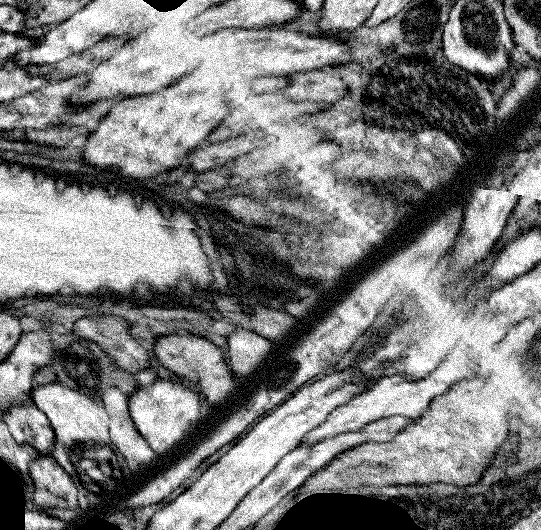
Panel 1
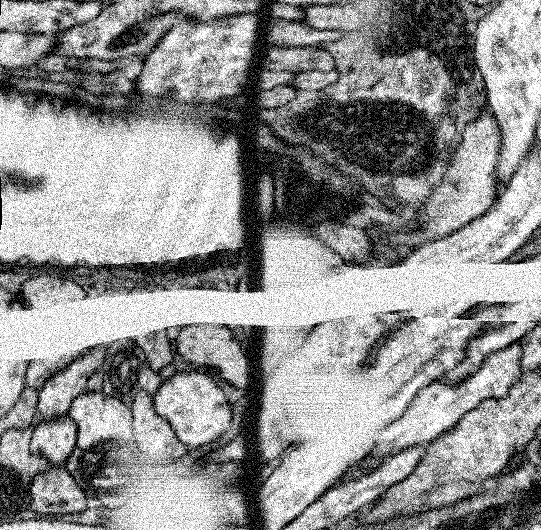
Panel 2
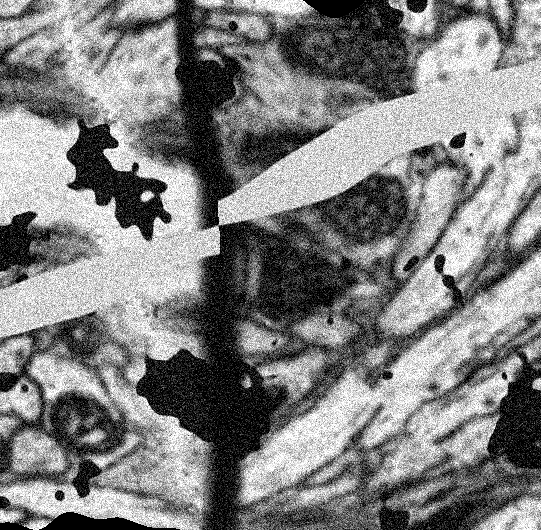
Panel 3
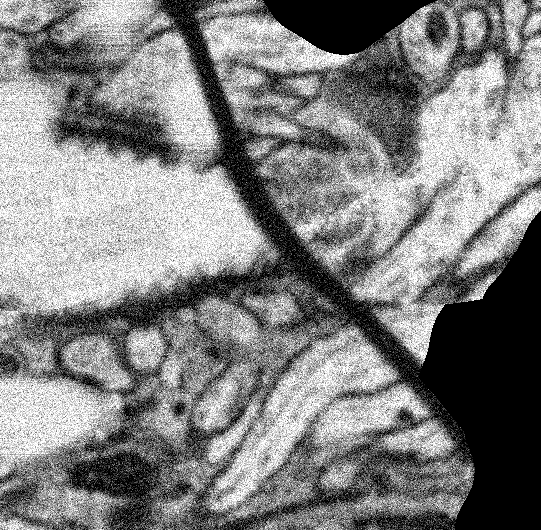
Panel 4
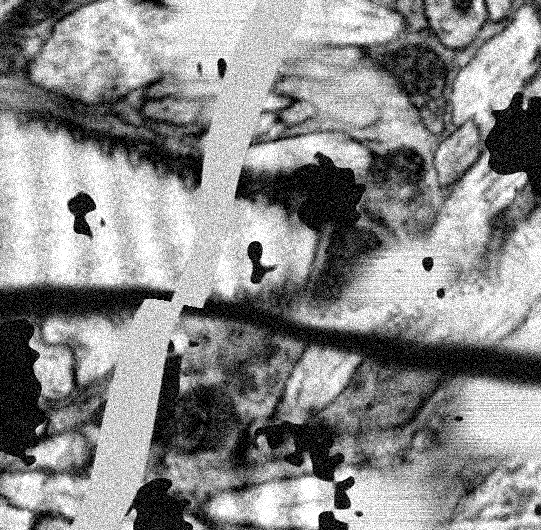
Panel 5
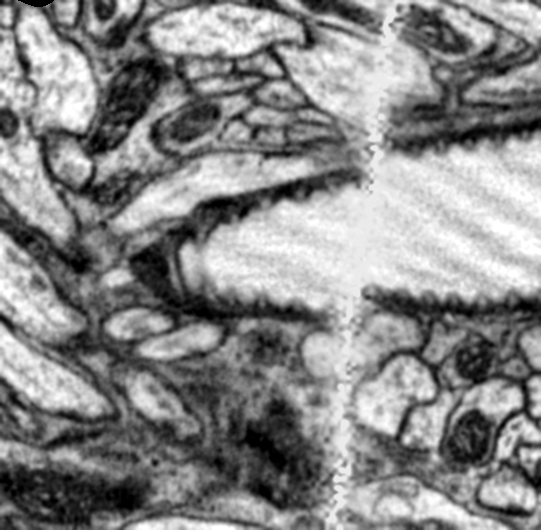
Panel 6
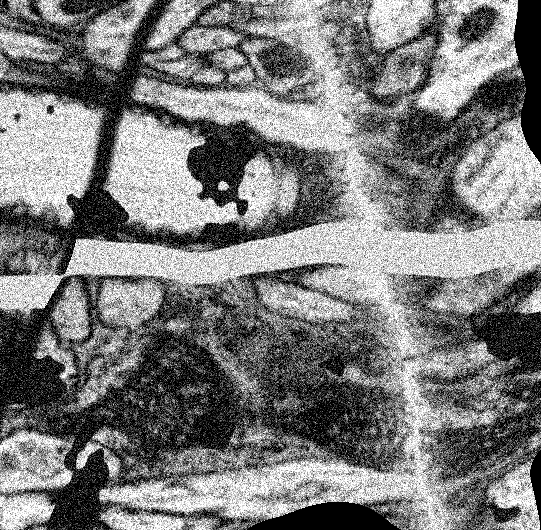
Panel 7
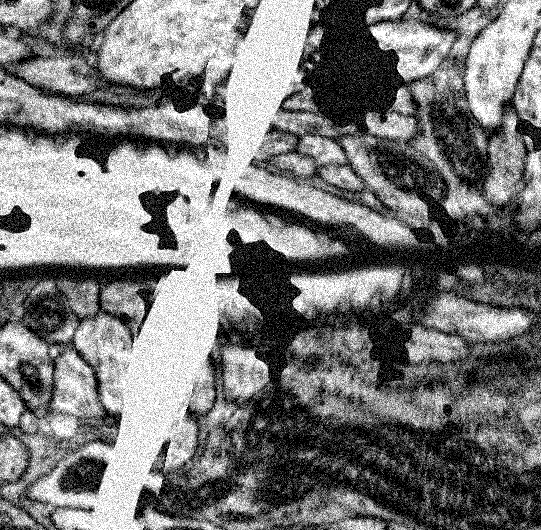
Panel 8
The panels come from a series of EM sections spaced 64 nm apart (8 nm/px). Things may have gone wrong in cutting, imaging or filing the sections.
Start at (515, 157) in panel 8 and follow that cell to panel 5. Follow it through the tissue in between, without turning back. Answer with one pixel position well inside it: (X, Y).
(452, 159)

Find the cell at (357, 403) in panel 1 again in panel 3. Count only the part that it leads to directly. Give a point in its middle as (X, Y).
(479, 397)

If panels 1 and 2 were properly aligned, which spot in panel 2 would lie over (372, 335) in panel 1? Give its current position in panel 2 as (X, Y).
(397, 346)

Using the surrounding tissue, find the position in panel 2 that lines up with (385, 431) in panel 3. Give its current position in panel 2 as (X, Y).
(422, 422)

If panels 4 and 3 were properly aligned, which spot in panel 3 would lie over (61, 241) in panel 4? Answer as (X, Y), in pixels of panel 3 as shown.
(45, 177)

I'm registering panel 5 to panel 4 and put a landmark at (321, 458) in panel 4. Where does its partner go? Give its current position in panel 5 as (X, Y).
(377, 396)

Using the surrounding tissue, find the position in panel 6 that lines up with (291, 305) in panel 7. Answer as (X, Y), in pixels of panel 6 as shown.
(169, 349)

